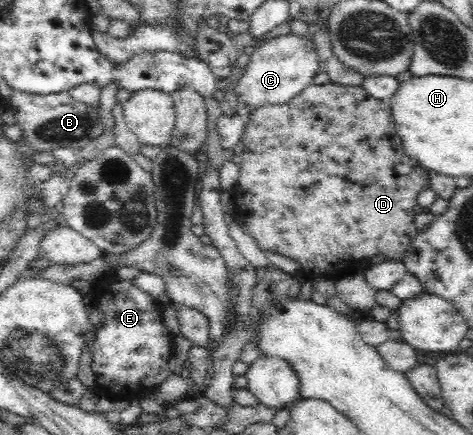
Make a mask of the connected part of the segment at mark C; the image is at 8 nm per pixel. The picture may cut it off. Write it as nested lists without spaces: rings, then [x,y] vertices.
[[[293,33],[262,42],[248,63],[234,84],[234,93],[238,104],[252,108],[287,103],[312,83],[312,77],[320,71],[314,43],[307,37],[298,37]]]

